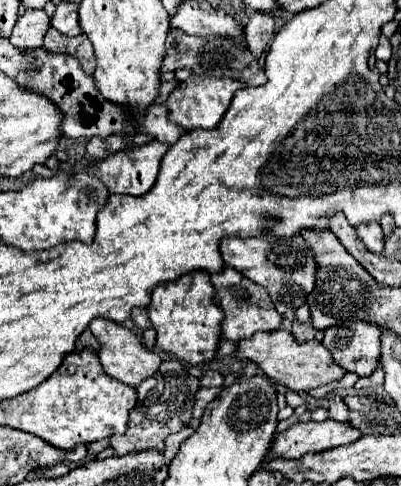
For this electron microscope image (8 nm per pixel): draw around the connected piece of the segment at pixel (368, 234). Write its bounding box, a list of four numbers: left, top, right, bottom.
[355,222,383,254]

